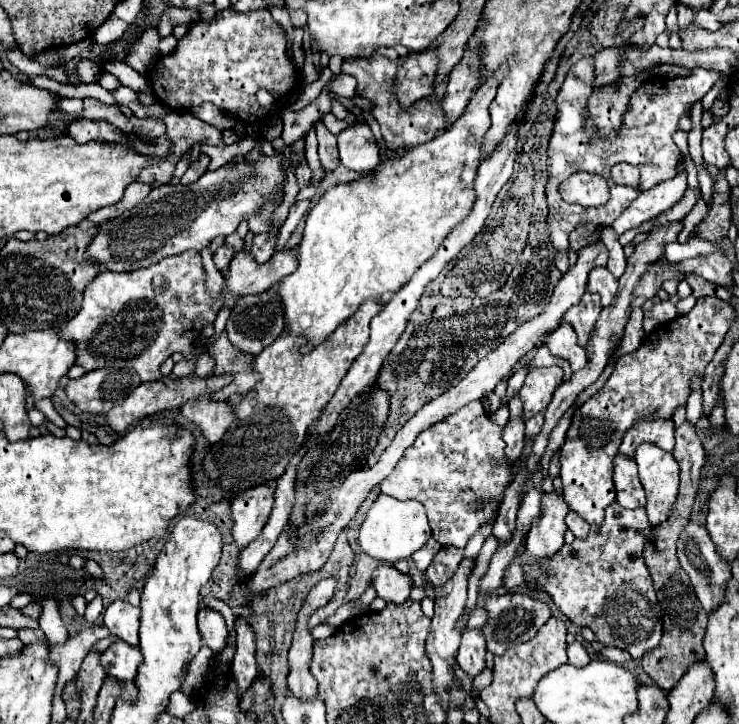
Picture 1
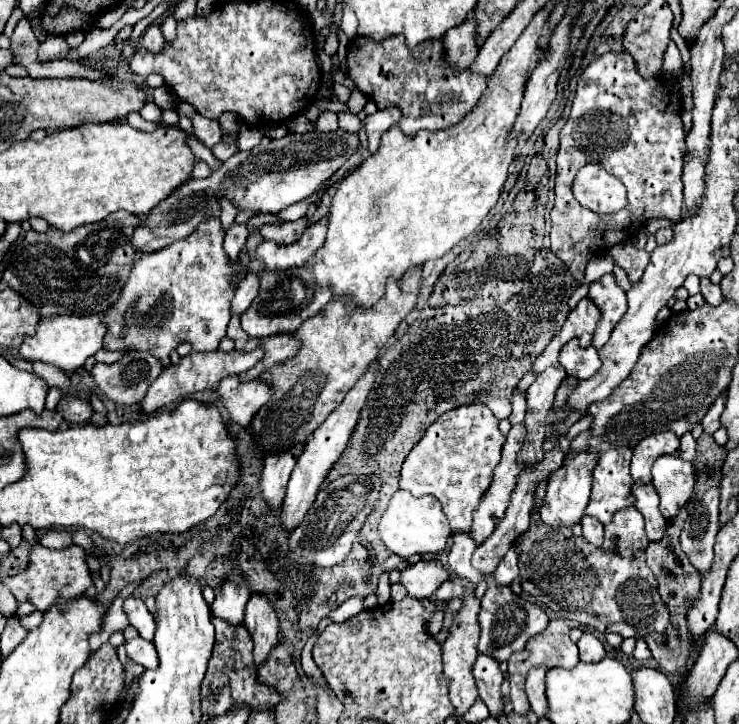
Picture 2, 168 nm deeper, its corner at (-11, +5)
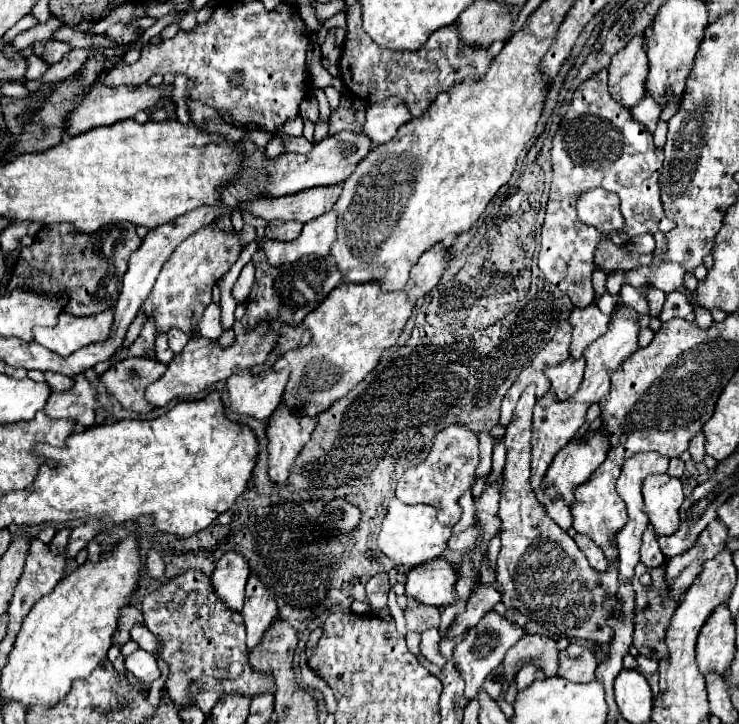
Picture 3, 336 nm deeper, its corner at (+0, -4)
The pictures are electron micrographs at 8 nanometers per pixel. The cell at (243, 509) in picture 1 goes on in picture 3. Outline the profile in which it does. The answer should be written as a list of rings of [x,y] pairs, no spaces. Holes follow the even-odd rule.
[[[278,407],[268,423],[268,463],[270,477],[278,485],[286,485],[288,471],[300,453],[300,449],[310,439],[318,419],[300,415],[300,411],[288,411],[288,407]]]

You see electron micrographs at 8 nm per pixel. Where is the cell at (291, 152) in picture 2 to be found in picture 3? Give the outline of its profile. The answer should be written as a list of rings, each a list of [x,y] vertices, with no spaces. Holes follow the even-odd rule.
[[[342,131],[314,145],[314,149],[308,155],[282,153],[270,161],[270,177],[266,181],[266,193],[272,197],[282,197],[282,195],[292,195],[292,193],[310,189],[310,187],[342,183],[352,175],[360,159],[364,159],[370,151],[372,151],[372,141],[364,133]]]

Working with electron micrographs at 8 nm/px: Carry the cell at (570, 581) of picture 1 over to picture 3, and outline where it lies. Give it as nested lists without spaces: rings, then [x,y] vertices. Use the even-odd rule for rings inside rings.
[[[528,385],[520,395],[512,423],[506,427],[504,435],[506,467],[502,473],[498,511],[502,521],[502,549],[496,563],[496,581],[500,583],[502,603],[528,617],[528,633],[608,643],[612,639],[612,629],[606,621],[614,611],[620,613],[620,601],[614,595],[604,595],[602,573],[588,565],[588,559],[576,547],[574,539],[566,531],[560,531],[530,489],[534,403],[534,385]]]

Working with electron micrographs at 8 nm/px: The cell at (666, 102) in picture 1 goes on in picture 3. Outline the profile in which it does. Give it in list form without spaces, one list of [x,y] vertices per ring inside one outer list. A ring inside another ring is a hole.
[[[600,71],[576,89],[572,105],[554,137],[554,179],[550,185],[550,199],[542,225],[542,247],[538,255],[538,267],[546,279],[564,291],[576,307],[588,307],[594,303],[590,281],[594,269],[592,261],[594,249],[604,237],[612,239],[616,245],[624,245],[634,235],[656,235],[658,231],[668,233],[674,229],[674,223],[664,217],[660,203],[658,175],[662,171],[662,161],[664,153],[654,147],[652,133],[634,121],[626,107],[610,97],[606,71]],[[594,187],[602,187],[620,197],[622,215],[626,219],[620,233],[602,235],[595,227],[580,223],[574,207],[576,197]]]

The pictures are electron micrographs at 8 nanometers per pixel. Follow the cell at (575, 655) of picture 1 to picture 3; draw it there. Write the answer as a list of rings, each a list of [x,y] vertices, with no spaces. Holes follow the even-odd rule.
[[[570,643],[558,655],[558,675],[568,681],[576,681],[576,683],[594,681],[596,665],[598,665],[596,657],[578,643]]]

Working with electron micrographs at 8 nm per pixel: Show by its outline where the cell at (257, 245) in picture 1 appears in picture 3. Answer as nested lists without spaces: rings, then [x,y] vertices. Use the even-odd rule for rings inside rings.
[[[268,221],[266,237],[268,239],[280,239],[280,241],[294,241],[302,231],[302,225],[298,221]]]

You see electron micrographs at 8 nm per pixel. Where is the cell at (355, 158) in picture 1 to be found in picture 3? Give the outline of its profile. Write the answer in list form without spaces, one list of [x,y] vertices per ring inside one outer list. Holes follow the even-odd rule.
[[[384,99],[384,103],[370,103],[366,109],[364,133],[372,139],[374,145],[388,143],[394,139],[398,127],[412,119],[408,107],[400,99]]]

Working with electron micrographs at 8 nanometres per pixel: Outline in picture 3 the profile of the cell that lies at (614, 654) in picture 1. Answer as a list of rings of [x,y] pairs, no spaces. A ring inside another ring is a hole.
[[[636,657],[638,661],[638,671],[644,673],[644,675],[650,675],[650,673],[656,673],[658,671],[658,661],[652,661],[652,659],[646,659],[646,657]]]

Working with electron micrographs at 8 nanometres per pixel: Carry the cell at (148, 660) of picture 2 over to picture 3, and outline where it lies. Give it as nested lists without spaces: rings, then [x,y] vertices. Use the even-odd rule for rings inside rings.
[[[138,649],[130,657],[126,657],[126,669],[144,683],[152,683],[160,677],[160,667],[156,663],[156,657],[142,649]]]

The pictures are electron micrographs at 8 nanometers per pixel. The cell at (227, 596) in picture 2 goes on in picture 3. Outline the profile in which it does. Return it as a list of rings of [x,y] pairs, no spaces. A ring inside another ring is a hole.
[[[226,551],[212,573],[212,583],[216,589],[216,595],[234,611],[242,611],[244,605],[244,587],[250,575],[248,561],[236,553]]]

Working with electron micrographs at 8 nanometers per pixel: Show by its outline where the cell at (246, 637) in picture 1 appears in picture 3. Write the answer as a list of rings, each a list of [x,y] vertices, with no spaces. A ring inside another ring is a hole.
[[[256,573],[250,575],[246,585],[246,603],[242,609],[242,617],[248,633],[248,649],[258,645],[272,619],[278,617],[274,595],[260,583],[260,577]]]

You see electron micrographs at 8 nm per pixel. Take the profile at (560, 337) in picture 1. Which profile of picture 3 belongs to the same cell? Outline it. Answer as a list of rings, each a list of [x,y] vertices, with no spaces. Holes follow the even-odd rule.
[[[566,359],[564,363],[556,365],[556,367],[548,367],[546,369],[546,377],[550,379],[552,391],[556,393],[556,397],[560,401],[572,397],[578,389],[578,385],[582,383],[582,375],[584,375],[584,367],[586,361],[580,359]]]

